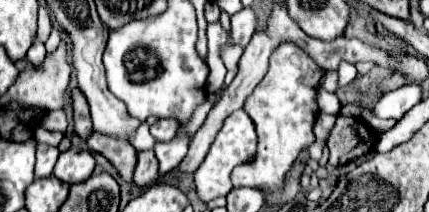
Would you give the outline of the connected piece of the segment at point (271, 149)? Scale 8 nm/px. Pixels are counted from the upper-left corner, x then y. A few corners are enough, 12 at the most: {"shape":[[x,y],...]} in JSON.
{"shape":[[282,43],[244,103],[258,155],[240,185],[280,191],[314,143],[324,71]]}

